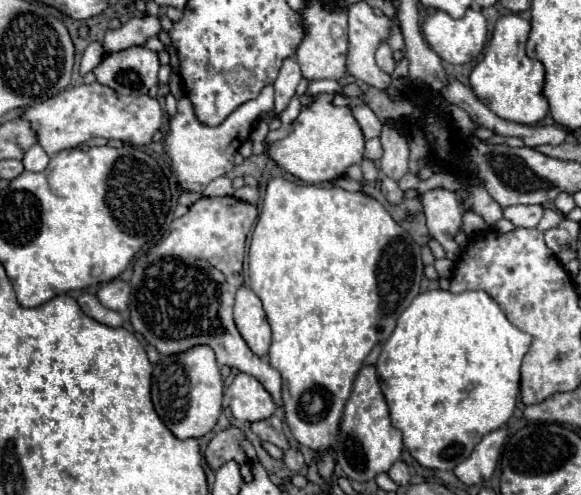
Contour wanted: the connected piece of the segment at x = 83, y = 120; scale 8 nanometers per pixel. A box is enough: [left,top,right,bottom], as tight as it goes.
[22,82,162,156]

